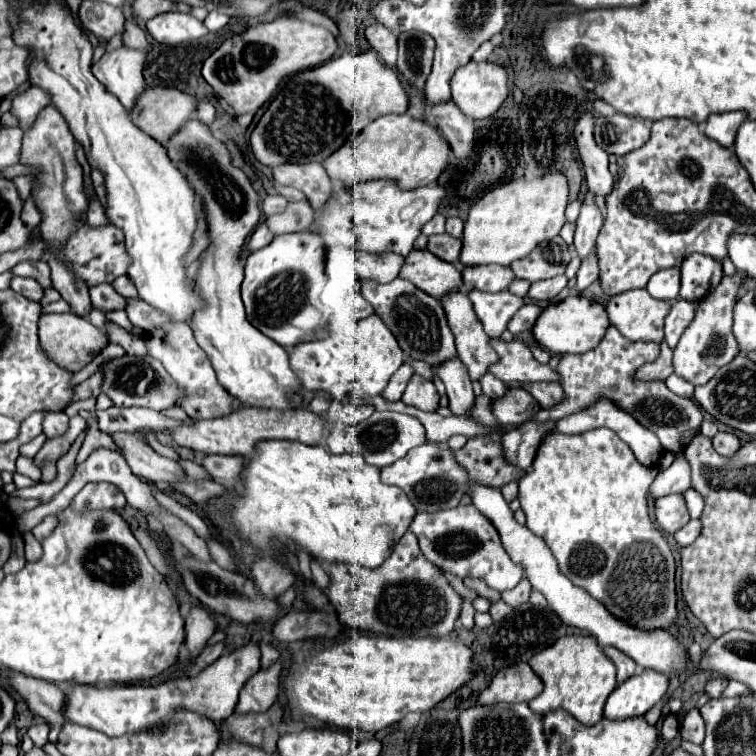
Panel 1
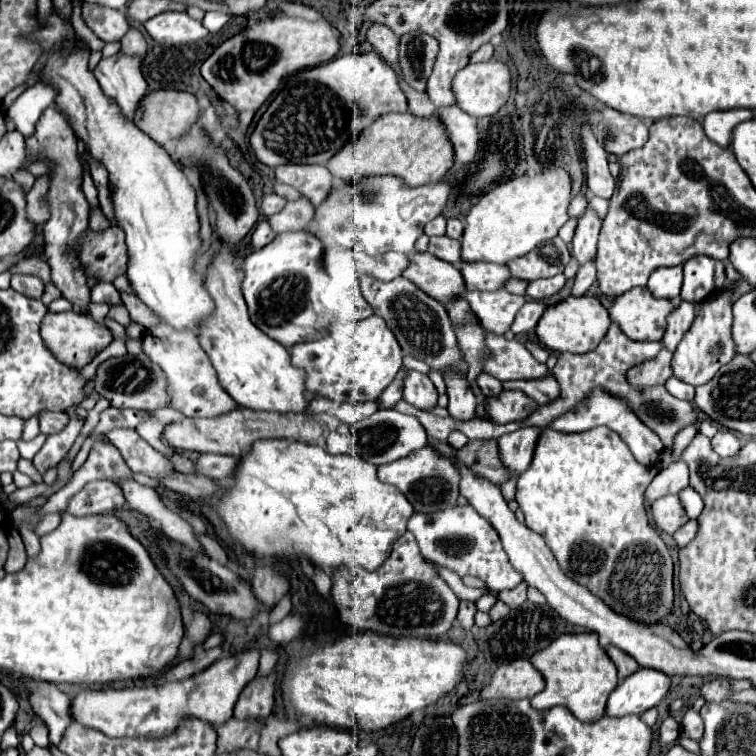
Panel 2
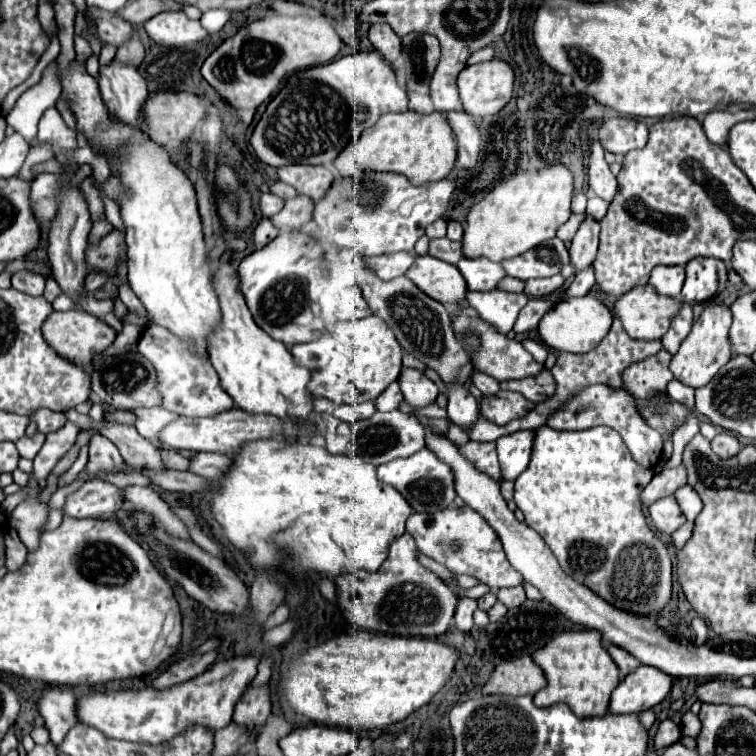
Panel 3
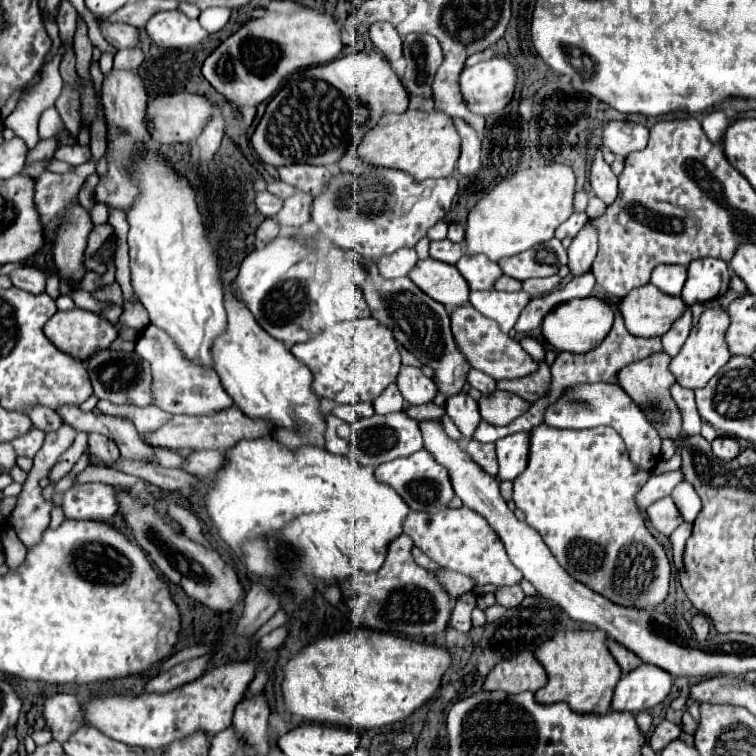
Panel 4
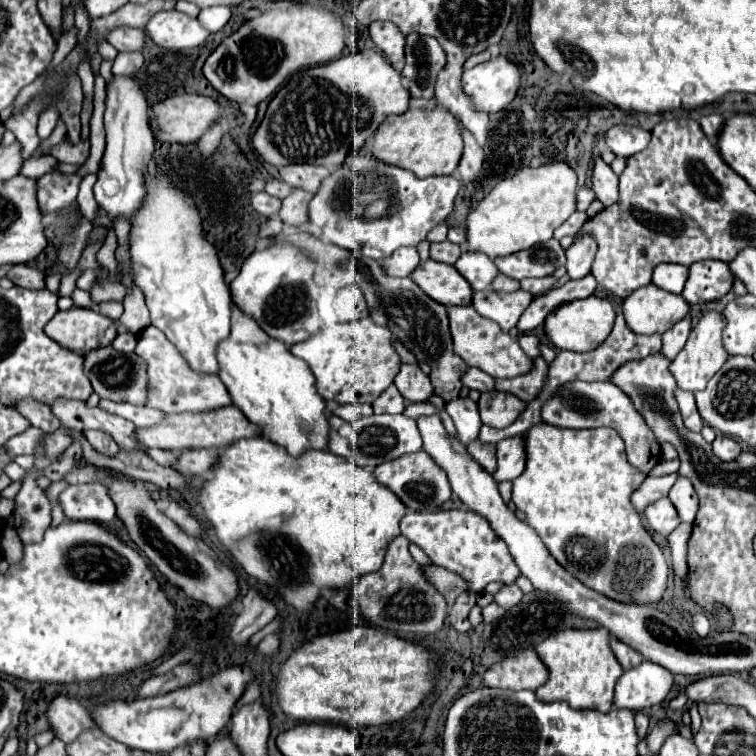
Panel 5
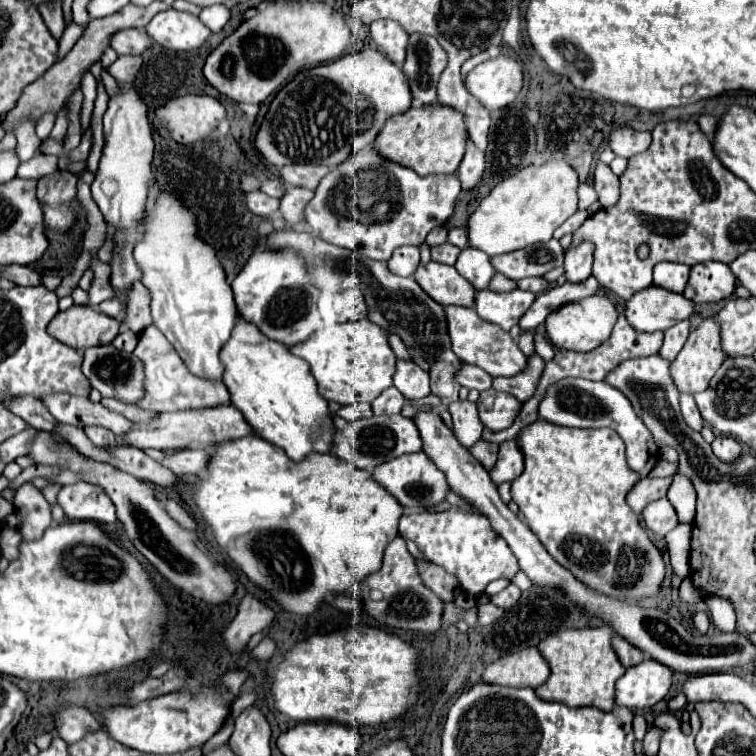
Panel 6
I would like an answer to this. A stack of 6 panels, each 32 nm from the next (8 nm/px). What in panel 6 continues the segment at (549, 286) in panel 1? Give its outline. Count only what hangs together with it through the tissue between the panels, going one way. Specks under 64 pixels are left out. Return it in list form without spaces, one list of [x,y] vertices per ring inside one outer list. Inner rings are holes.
[[[522,278],[522,280],[518,280],[518,288],[540,294],[548,288],[548,282],[544,278]]]

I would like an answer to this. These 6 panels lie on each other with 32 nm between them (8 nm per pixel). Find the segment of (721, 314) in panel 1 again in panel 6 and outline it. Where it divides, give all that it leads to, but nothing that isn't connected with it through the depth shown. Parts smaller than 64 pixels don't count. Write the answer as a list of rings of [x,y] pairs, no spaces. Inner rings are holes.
[[[714,318],[704,320],[696,330],[690,332],[684,348],[680,350],[680,354],[676,356],[676,360],[670,364],[670,376],[678,388],[678,392],[686,392],[686,394],[696,394],[696,392],[704,392],[712,380],[712,376],[716,374],[716,370],[720,368],[720,364],[724,362],[724,352],[720,348],[720,328],[716,326]]]

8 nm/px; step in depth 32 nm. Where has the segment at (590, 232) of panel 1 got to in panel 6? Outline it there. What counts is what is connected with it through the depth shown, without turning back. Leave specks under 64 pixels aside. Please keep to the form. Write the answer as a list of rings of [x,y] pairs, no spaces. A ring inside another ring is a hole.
[[[580,244],[566,252],[564,276],[568,282],[584,282],[592,276],[592,246]]]

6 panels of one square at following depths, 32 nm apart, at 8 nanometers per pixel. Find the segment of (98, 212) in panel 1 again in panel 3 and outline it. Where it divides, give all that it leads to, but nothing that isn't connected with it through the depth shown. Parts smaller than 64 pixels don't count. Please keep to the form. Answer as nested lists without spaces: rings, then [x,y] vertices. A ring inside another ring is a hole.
[[[107,220],[93,221],[92,230],[88,237],[89,246],[97,246],[101,238],[111,232],[113,226]]]

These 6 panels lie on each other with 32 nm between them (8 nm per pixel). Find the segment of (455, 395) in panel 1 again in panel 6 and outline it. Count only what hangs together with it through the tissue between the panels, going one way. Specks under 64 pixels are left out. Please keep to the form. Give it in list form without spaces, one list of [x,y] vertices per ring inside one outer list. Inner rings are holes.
[[[454,402],[450,408],[450,414],[452,414],[452,430],[454,430],[454,436],[458,438],[458,442],[464,446],[464,448],[472,448],[476,442],[482,440],[482,432],[484,432],[484,426],[476,414],[476,404],[472,402]]]

